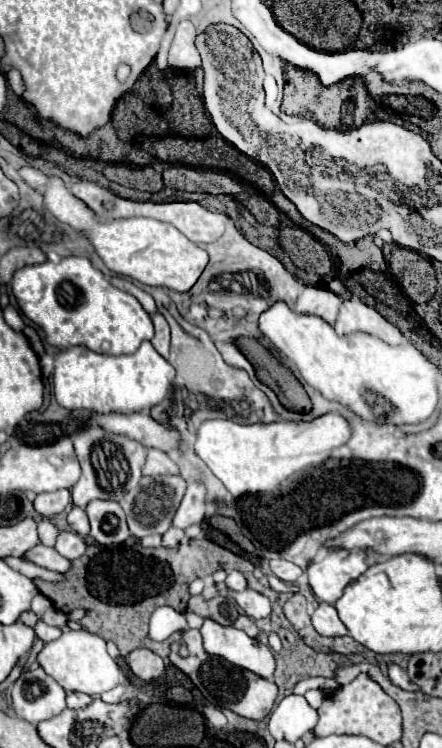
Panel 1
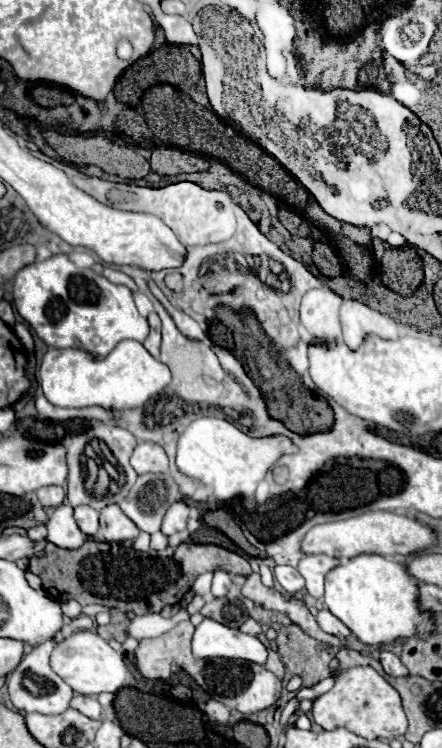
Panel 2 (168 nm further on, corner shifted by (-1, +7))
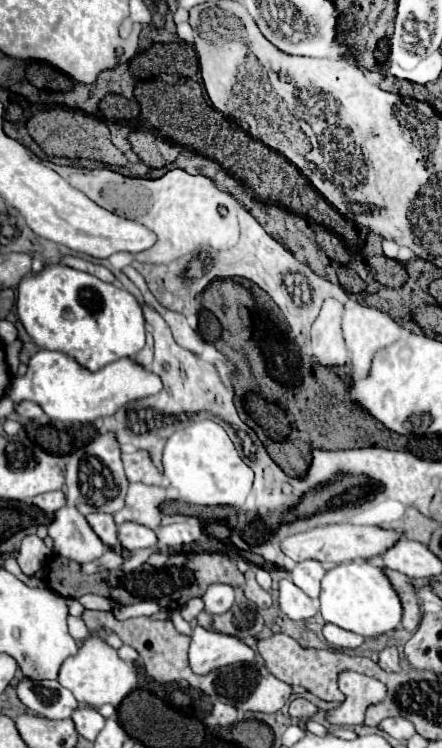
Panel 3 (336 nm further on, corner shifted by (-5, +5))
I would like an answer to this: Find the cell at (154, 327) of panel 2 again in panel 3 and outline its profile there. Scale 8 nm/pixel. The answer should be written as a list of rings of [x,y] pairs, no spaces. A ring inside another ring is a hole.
[[[148,330],[146,334],[146,346],[134,356],[136,362],[140,362],[144,368],[150,368],[152,366],[152,360],[154,360],[154,338],[152,338],[152,330]]]

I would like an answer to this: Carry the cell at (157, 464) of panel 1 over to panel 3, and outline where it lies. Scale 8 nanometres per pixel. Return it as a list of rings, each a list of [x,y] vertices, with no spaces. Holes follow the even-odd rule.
[[[136,450],[132,454],[124,454],[124,470],[130,482],[144,482],[144,484],[162,484],[162,472],[154,466],[150,454],[146,450]]]

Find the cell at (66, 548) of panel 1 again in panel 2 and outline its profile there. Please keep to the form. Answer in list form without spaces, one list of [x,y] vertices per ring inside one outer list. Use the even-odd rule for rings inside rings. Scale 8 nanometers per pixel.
[[[70,504],[58,506],[52,512],[46,528],[48,528],[46,540],[60,548],[80,548],[86,542],[86,536],[80,532],[74,520],[74,510],[70,508]]]

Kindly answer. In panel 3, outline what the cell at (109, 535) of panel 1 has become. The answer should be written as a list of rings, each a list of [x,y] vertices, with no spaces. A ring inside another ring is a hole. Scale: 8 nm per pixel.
[[[124,522],[124,524],[120,524],[118,526],[118,540],[130,552],[154,546],[158,542],[156,534],[150,528],[138,526],[136,522]]]

